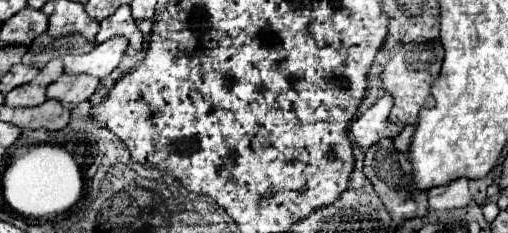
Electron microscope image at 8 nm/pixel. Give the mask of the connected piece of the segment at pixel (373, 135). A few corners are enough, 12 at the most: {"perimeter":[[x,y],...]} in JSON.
{"perimeter":[[392,95],[368,107],[350,133],[368,149],[382,137],[392,139],[404,125],[388,119]]}

